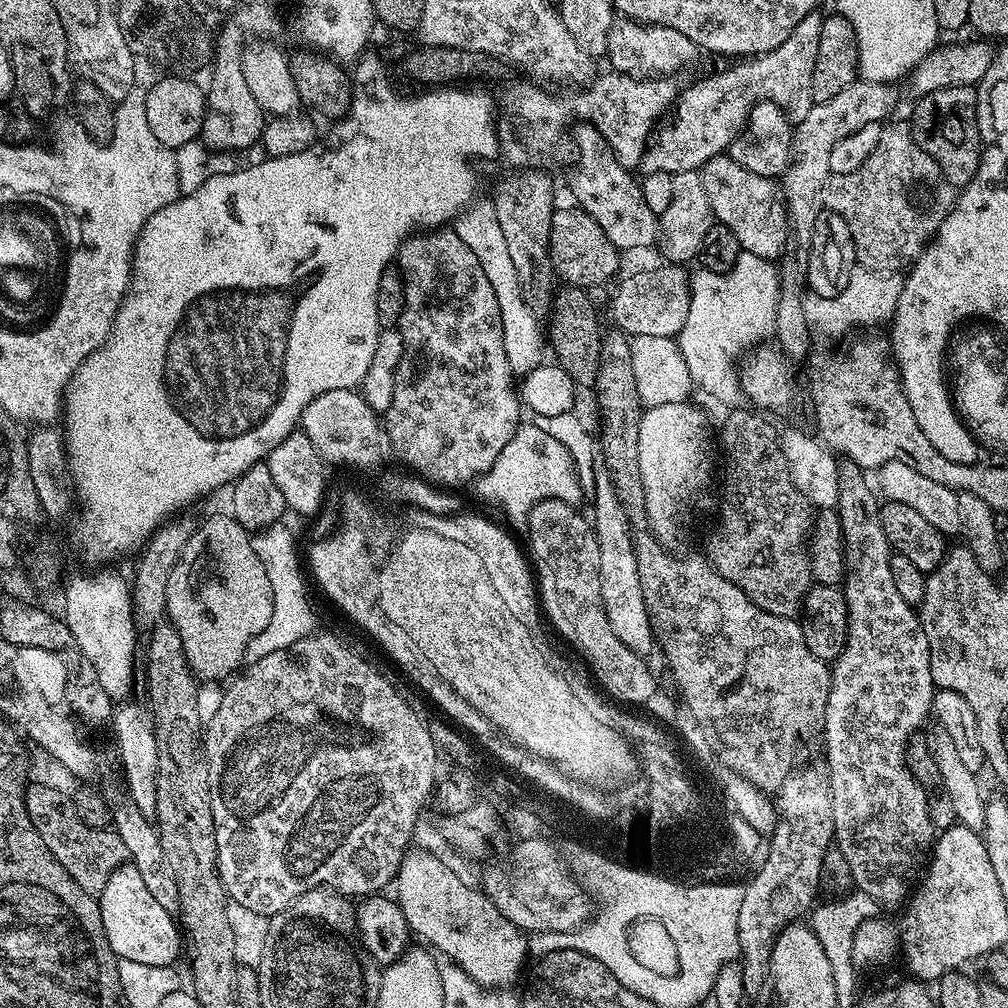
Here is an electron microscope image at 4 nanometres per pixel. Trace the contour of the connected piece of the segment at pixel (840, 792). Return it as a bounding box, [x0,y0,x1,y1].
[822,462,934,908]

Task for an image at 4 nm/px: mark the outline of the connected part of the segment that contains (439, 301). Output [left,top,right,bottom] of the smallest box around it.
[382,230,522,490]

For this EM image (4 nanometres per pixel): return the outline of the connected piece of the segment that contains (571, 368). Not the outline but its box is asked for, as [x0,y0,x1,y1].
[546,286,602,389]

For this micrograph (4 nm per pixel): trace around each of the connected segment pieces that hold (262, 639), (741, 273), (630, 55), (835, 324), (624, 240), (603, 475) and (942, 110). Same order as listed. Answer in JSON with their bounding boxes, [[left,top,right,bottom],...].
[[243,518,317,661],[676,250,780,408],[606,18,698,78],[803,267,904,340],[566,122,661,249],[590,471,654,658],[910,87,982,186]]

